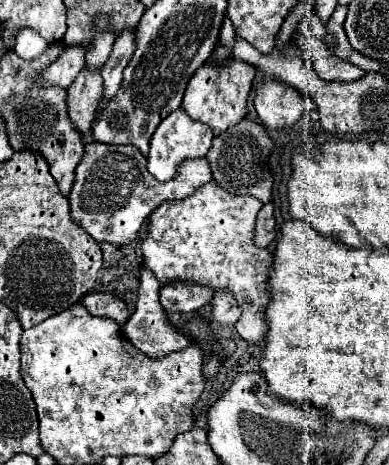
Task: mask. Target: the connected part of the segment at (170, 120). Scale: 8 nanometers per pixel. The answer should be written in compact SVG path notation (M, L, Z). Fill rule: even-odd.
M183 109L173 111L173 115L165 117L161 121L161 125L157 127L157 131L151 137L151 149L149 149L149 171L153 171L153 177L157 177L159 181L169 181L175 173L177 163L181 163L183 159L195 159L195 157L205 157L209 147L213 141L213 133L207 125L193 121L185 115Z

